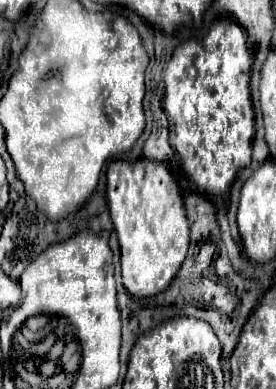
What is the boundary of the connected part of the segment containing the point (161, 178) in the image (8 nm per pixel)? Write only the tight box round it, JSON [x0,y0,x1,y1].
[106,160,190,298]

